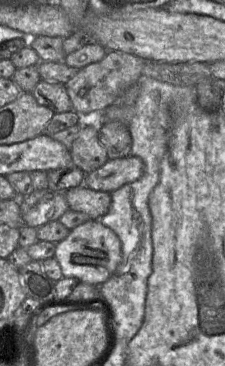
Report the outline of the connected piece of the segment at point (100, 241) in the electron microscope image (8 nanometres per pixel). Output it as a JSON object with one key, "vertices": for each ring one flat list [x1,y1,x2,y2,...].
{"vertices":[[89,219,70,230,69,235,56,244,54,258,60,265,65,278,75,278,79,282,100,286,118,267,121,258,121,241,117,234,97,219]]}

